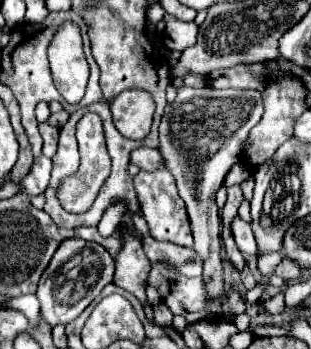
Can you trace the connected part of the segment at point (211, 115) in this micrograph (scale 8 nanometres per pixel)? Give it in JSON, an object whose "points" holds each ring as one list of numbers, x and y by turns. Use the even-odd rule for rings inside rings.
{"points":[[174,78,176,100,166,106,160,124,160,154,170,172,176,172,178,192,186,202,190,226,194,228,194,250,204,260,204,280,208,284,208,298,222,294,222,264,220,264,220,214,214,194,224,182,226,172,240,160,242,146,250,130,264,114,262,92,232,92,214,88,190,88,182,78]]}

